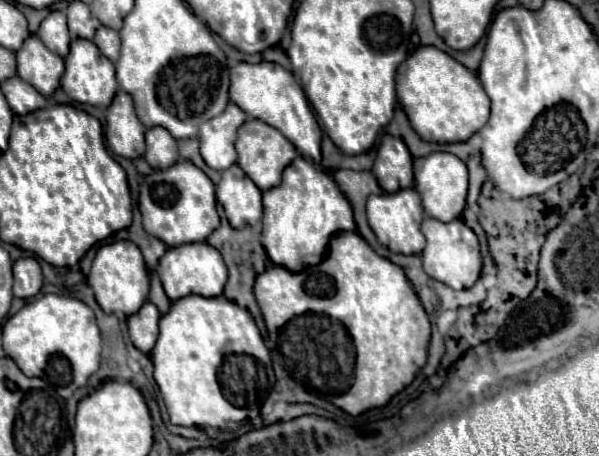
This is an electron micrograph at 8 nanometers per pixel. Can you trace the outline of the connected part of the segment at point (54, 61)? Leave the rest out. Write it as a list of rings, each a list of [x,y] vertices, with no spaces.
[[[31,35],[27,43],[17,51],[17,75],[31,83],[43,97],[51,97],[59,87],[59,79],[63,75],[63,59],[47,47],[43,47],[41,39]]]

